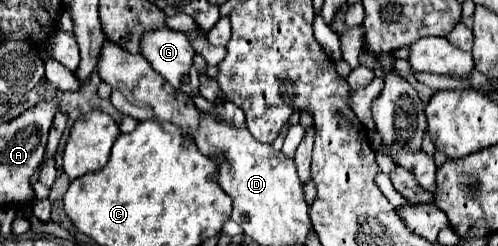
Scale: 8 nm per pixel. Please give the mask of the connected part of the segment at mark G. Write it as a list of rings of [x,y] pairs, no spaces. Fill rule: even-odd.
[[[158,28],[142,36],[140,54],[164,80],[168,80],[176,90],[182,86],[182,76],[188,74],[192,66],[194,50],[182,32],[170,28]]]

